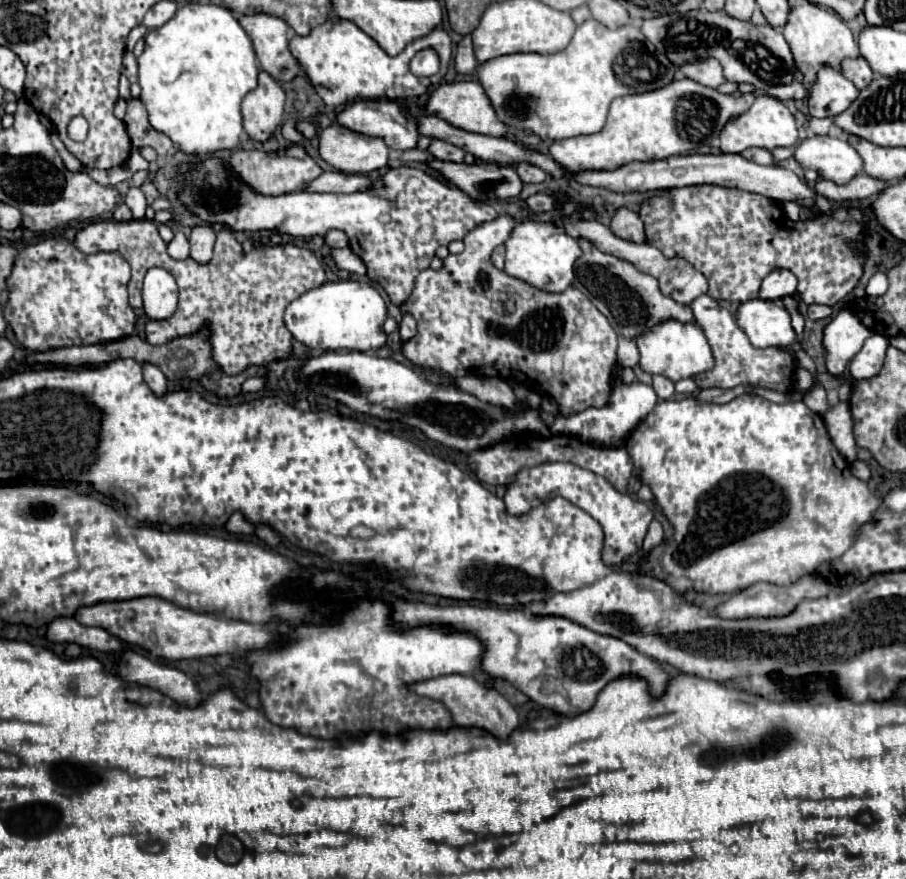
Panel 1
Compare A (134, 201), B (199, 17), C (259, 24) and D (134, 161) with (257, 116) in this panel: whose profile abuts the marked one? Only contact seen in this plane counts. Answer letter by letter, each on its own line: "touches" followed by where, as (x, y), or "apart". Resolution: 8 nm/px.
A: apart
B: touches (242, 101)
C: touches (270, 75)
D: apart

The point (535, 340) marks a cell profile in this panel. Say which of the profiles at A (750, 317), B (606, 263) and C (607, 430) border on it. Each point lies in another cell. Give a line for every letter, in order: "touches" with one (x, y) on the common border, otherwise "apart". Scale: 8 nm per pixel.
A: apart
B: touches (603, 317)
C: touches (590, 406)

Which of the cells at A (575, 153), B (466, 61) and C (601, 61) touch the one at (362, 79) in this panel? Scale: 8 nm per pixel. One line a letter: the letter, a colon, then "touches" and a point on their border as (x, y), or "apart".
A: apart
B: touches (452, 55)
C: apart

